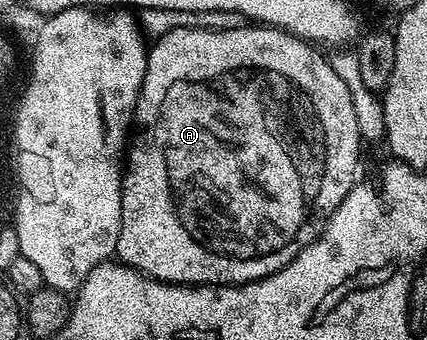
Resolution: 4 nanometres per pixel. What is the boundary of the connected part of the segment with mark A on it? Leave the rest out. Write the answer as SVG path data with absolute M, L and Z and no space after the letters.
M245 24L232 31L178 27L155 42L158 43L149 47L146 56L142 95L134 109L132 137L124 158L122 223L114 249L117 261L157 282L176 282L184 286L239 286L272 276L322 235L330 215L356 184L354 173L358 170L358 153L364 141L357 127L348 87L333 70L331 59L322 55L325 53L317 45L275 26Z

